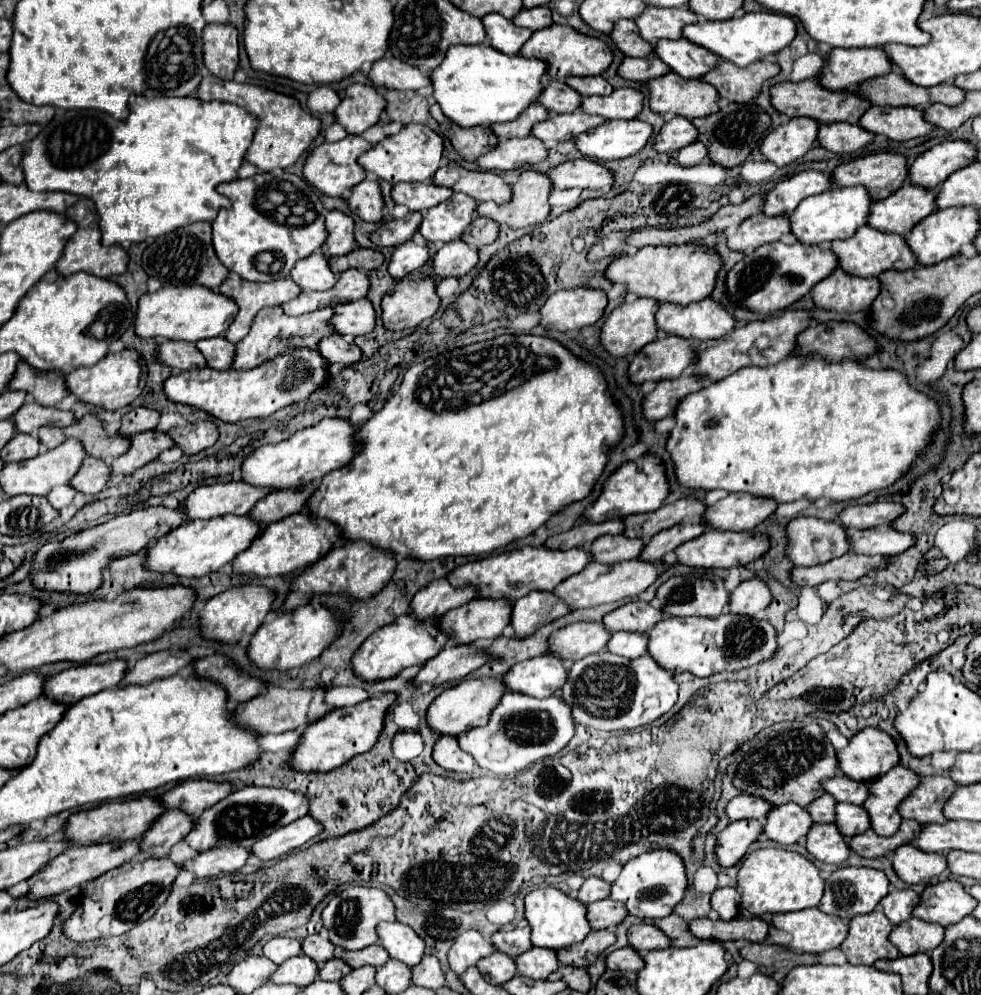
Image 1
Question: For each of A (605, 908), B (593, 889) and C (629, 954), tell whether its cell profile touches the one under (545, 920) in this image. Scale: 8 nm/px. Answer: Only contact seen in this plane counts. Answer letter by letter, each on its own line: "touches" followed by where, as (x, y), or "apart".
A: touches (588, 919)
B: touches (581, 901)
C: apart

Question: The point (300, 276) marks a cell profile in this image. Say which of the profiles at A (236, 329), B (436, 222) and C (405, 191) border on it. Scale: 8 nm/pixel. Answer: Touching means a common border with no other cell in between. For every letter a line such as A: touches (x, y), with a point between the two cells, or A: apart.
A: touches (297, 283)
B: apart
C: apart

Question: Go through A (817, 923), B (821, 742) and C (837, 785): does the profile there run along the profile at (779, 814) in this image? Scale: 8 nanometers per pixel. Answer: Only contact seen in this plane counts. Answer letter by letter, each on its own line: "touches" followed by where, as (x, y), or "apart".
A: apart
B: touches (791, 802)
C: apart

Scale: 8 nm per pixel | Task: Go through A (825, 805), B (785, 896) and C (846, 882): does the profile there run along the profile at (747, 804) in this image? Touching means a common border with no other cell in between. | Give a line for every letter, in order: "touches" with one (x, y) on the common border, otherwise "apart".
A: apart
B: apart
C: apart

